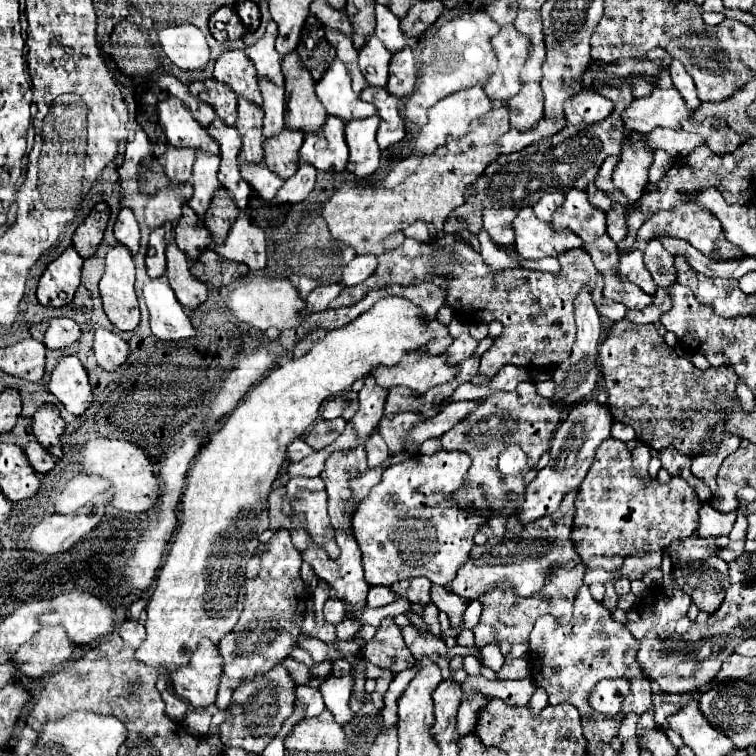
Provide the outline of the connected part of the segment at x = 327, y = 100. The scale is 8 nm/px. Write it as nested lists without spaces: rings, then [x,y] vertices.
[[[339,59],[333,61],[323,79],[317,83],[317,97],[329,115],[339,117],[345,123],[377,113],[375,105],[361,101],[359,95],[351,89],[351,77]]]

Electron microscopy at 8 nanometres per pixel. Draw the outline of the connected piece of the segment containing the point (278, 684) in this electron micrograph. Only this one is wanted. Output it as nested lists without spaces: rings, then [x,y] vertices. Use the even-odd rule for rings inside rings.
[[[277,665],[271,673],[259,679],[243,681],[243,685],[239,685],[239,689],[235,689],[233,693],[231,707],[229,707],[231,717],[219,725],[219,737],[223,745],[241,747],[245,751],[259,755],[269,745],[269,741],[281,731],[283,721],[293,713],[293,703],[295,703],[295,683],[291,673],[283,665]],[[273,687],[275,687],[275,693],[271,693]],[[265,689],[269,691],[265,693]]]

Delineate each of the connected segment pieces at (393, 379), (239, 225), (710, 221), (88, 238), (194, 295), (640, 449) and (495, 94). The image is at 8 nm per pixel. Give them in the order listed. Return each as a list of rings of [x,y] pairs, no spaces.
[[[425,347],[415,353],[407,353],[407,357],[393,367],[379,367],[373,369],[373,377],[379,381],[379,385],[391,389],[395,385],[405,385],[413,391],[425,393],[431,387],[443,385],[451,381],[459,373],[457,365],[449,365],[447,357],[433,357],[427,355]]]
[[[239,215],[231,225],[227,241],[223,245],[213,245],[213,249],[229,261],[245,263],[251,271],[263,269],[267,263],[265,253],[265,233],[249,221],[247,215]]]
[[[685,203],[679,209],[659,211],[647,219],[637,231],[637,241],[675,237],[691,243],[703,255],[713,255],[713,245],[721,231],[719,219],[709,209],[697,203]]]
[[[95,207],[89,213],[89,217],[77,227],[77,231],[73,235],[73,249],[83,259],[91,257],[97,251],[97,247],[99,247],[99,243],[103,239],[103,231],[107,227],[107,215],[109,215],[107,209]]]
[[[175,245],[167,247],[167,279],[183,309],[195,311],[199,305],[207,301],[207,285],[203,285],[191,275],[187,255]]]
[[[639,441],[637,447],[633,449],[633,457],[635,457],[635,467],[639,467],[639,475],[647,475],[647,465],[649,465],[649,461],[651,461],[649,447]]]
[[[507,25],[493,37],[491,45],[499,59],[499,67],[497,67],[497,73],[487,81],[485,93],[491,99],[505,101],[507,97],[513,97],[515,93],[519,93],[521,89],[519,73],[527,59],[529,43],[523,35],[517,33],[517,29],[513,29],[513,25]]]

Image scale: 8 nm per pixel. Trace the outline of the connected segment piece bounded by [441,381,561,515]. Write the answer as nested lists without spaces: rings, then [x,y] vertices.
[[[523,381],[517,385],[515,391],[511,393],[495,393],[483,401],[479,401],[479,409],[467,419],[455,425],[451,431],[447,431],[441,441],[443,449],[447,451],[463,451],[471,457],[471,467],[469,467],[469,485],[467,489],[461,489],[455,499],[457,501],[467,501],[467,505],[485,505],[487,501],[495,503],[495,509],[491,515],[497,513],[511,513],[509,509],[501,509],[507,501],[507,493],[517,493],[519,501],[517,507],[523,503],[523,493],[525,493],[525,481],[523,473],[517,475],[503,475],[497,469],[497,457],[501,451],[505,451],[509,445],[519,445],[525,455],[527,455],[527,467],[535,467],[541,455],[549,449],[549,441],[561,421],[559,407],[555,405],[553,399],[545,399],[537,393],[533,381]]]

